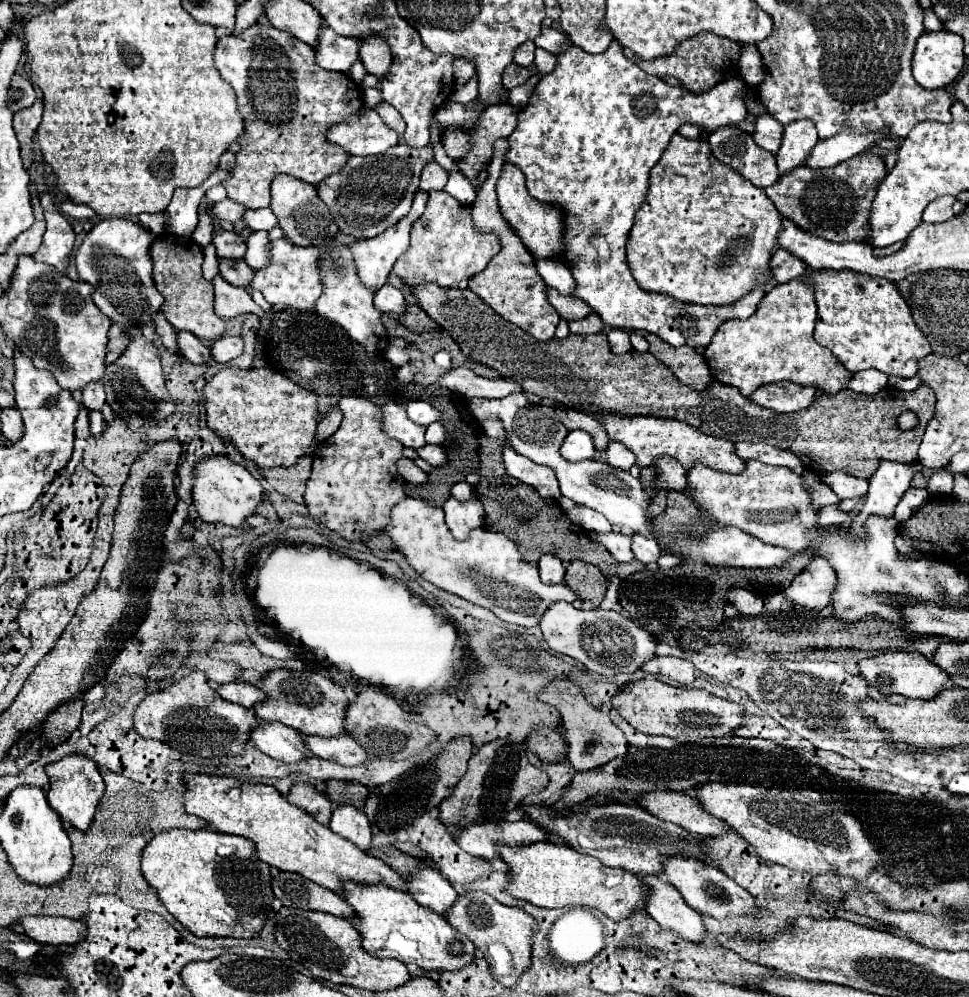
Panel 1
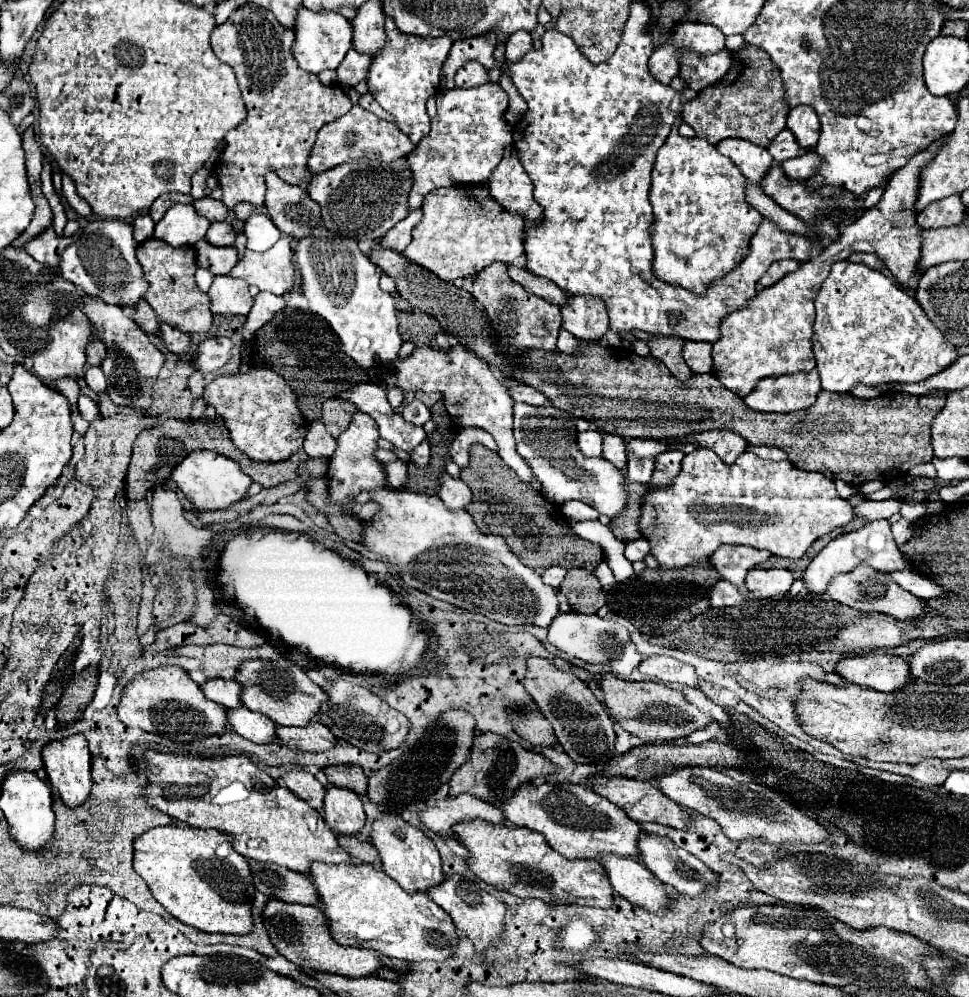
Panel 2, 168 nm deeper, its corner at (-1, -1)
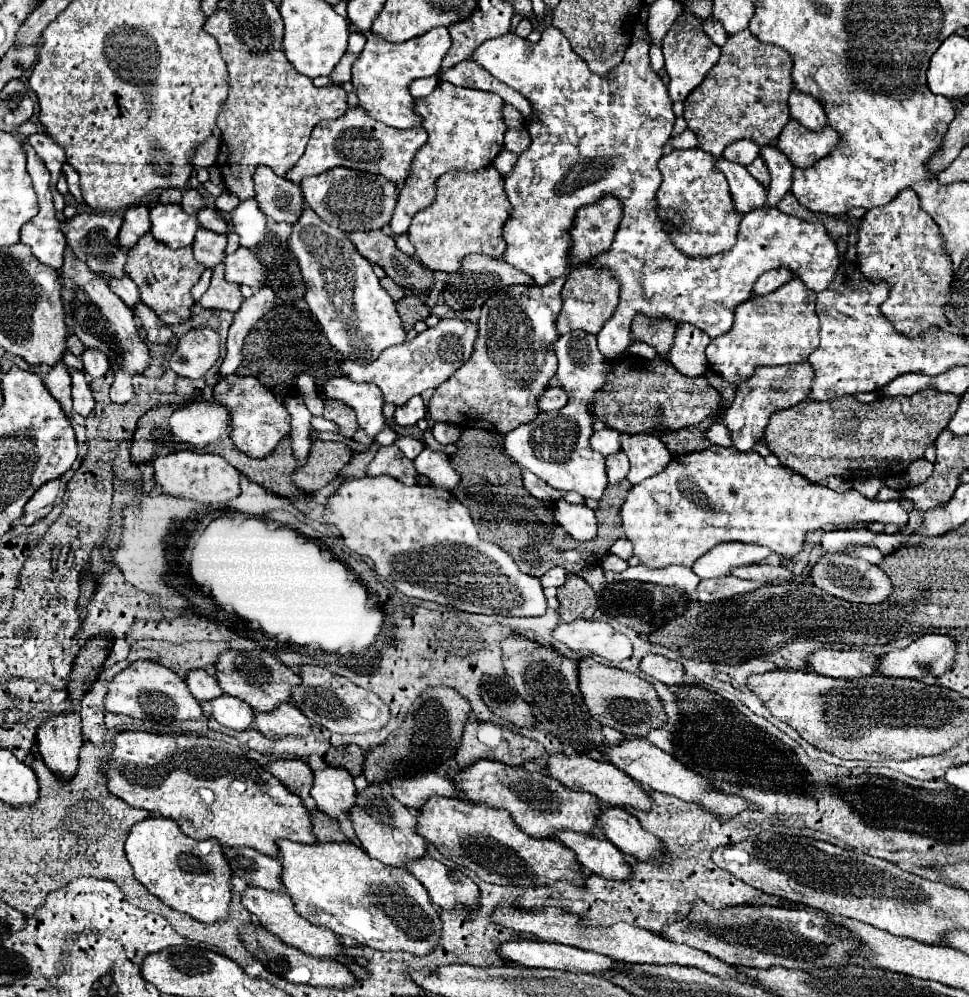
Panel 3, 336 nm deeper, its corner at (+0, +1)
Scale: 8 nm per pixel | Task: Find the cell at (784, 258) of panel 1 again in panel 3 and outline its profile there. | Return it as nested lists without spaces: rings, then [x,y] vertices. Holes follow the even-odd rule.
[[[778,268],[778,270],[768,270],[764,272],[758,282],[754,284],[754,294],[756,296],[764,296],[768,292],[778,290],[782,284],[786,284],[792,278],[792,272],[788,272],[788,268]]]

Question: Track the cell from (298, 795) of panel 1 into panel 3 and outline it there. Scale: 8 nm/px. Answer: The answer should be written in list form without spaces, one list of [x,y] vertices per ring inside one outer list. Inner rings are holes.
[[[274,760],[268,764],[268,770],[296,796],[306,800],[312,788],[312,770],[302,760]]]

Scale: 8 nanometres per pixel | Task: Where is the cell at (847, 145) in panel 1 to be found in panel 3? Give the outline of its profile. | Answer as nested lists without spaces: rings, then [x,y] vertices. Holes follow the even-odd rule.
[[[762,146],[760,148],[760,158],[766,162],[768,170],[770,170],[770,190],[766,196],[766,206],[774,208],[778,204],[778,200],[790,192],[792,186],[792,170],[794,166],[790,164],[790,160],[774,146]]]

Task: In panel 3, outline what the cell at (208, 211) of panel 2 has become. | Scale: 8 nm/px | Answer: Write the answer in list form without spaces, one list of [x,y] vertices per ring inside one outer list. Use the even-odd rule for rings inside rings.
[[[184,190],[182,192],[182,202],[180,202],[182,210],[188,214],[196,214],[198,210],[204,208],[204,200],[196,190]]]

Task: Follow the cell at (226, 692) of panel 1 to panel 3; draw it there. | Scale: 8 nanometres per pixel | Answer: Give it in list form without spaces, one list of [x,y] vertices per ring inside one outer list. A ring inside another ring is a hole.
[[[190,670],[186,674],[186,684],[196,700],[212,700],[222,696],[222,688],[218,686],[216,678],[208,676],[204,670]]]

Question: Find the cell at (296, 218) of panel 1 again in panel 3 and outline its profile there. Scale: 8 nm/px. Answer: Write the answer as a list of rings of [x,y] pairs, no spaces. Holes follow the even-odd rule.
[[[260,166],[258,172],[254,172],[254,192],[258,208],[274,222],[294,224],[294,220],[302,214],[304,196],[300,188],[294,182],[270,172],[266,166]]]

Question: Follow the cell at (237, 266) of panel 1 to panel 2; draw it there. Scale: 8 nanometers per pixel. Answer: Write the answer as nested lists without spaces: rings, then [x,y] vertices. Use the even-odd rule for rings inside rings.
[[[199,240],[195,244],[197,250],[197,264],[209,272],[217,274],[229,274],[237,262],[237,250],[235,248],[225,248],[225,246],[211,246],[207,240]]]

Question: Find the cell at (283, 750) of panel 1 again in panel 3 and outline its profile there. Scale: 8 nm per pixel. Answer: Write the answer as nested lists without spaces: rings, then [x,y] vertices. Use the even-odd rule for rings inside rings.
[[[218,696],[214,700],[210,700],[212,704],[212,718],[216,718],[222,726],[230,728],[230,730],[246,730],[246,728],[252,728],[252,722],[254,722],[254,710],[234,698],[234,696]]]

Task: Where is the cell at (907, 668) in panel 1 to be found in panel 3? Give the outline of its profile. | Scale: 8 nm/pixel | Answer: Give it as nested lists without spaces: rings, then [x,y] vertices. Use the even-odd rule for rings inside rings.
[[[816,650],[806,656],[806,664],[822,676],[832,678],[864,678],[876,672],[876,656],[858,650]]]

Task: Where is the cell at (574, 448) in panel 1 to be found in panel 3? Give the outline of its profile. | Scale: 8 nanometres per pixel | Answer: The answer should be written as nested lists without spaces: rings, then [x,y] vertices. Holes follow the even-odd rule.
[[[604,428],[600,432],[594,432],[592,440],[590,440],[592,448],[604,456],[608,454],[614,454],[620,450],[620,444],[622,444],[622,434],[618,430],[612,430],[612,428]]]

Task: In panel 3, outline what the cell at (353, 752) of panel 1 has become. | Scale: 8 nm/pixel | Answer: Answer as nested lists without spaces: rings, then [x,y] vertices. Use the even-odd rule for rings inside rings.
[[[278,704],[274,712],[256,712],[254,728],[268,740],[278,740],[288,734],[308,734],[310,720],[292,704]]]

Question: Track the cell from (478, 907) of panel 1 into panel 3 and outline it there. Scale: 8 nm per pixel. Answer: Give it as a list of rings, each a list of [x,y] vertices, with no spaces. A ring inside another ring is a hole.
[[[424,856],[422,860],[410,860],[406,866],[428,890],[432,902],[442,910],[454,910],[456,904],[464,904],[470,912],[478,910],[480,890],[456,868],[448,868],[446,864]]]

